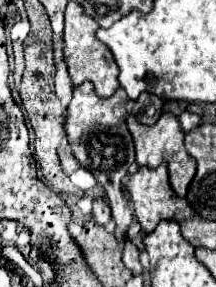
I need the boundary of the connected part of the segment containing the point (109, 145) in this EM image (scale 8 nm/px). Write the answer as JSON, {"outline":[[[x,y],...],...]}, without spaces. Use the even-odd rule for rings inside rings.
{"outline":[[[83,82],[81,86],[75,86],[75,90],[73,90],[73,98],[67,108],[67,124],[65,124],[71,152],[75,154],[75,158],[79,160],[81,166],[85,166],[89,172],[93,172],[93,176],[97,178],[97,182],[105,188],[105,192],[109,196],[107,200],[109,200],[113,218],[117,222],[115,236],[119,242],[123,242],[127,228],[131,224],[131,218],[133,218],[131,202],[125,198],[123,184],[121,184],[129,166],[135,162],[133,138],[125,124],[127,116],[133,112],[135,112],[137,120],[141,120],[143,124],[155,124],[159,120],[159,116],[163,114],[163,100],[145,92],[139,96],[139,100],[131,102],[127,98],[127,94],[123,92],[123,88],[119,88],[111,98],[99,98],[93,90],[93,84]],[[77,152],[81,152],[81,154],[77,156]]]}

